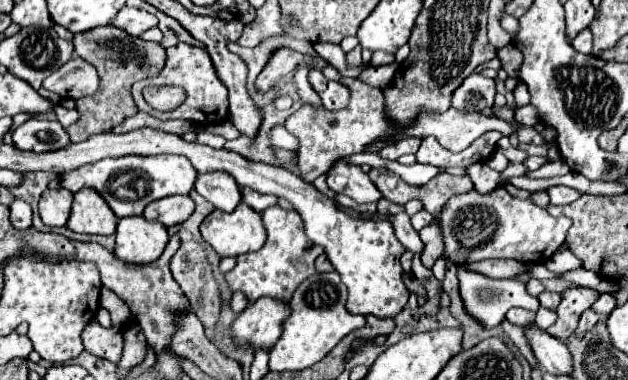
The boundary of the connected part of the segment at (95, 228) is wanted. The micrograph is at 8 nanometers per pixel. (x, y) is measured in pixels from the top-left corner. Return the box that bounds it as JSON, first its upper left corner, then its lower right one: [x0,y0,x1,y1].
[68,188,118,234]

